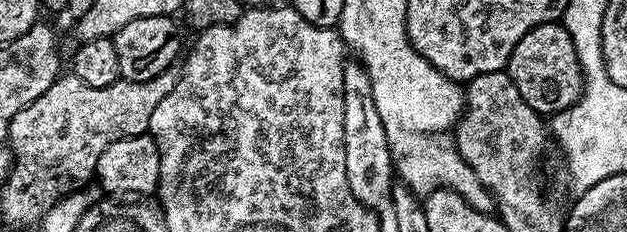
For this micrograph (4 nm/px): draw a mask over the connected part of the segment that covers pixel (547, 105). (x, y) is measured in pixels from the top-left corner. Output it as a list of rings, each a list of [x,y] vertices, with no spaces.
[[[560,21],[531,28],[531,32],[515,44],[507,73],[515,88],[519,88],[519,96],[523,96],[523,100],[527,100],[527,104],[542,116],[558,114],[581,97],[583,83],[579,56],[575,56],[575,44]]]

